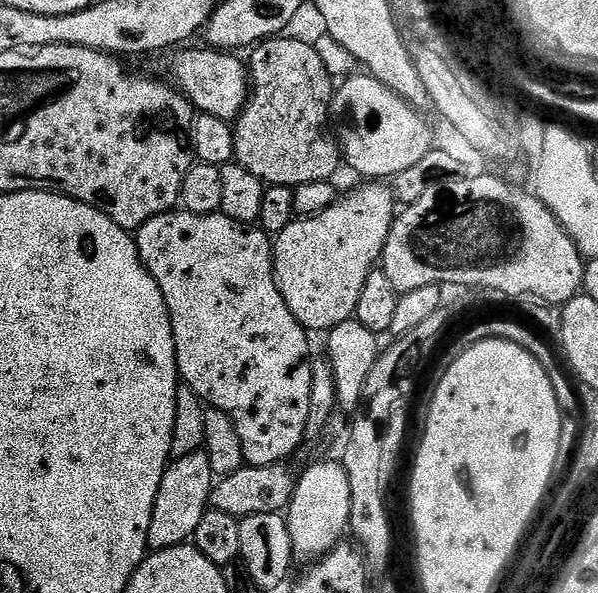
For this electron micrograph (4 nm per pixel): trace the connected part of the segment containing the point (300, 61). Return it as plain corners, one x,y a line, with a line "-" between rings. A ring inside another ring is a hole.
287,39
264,40
250,53
247,104
233,124
235,160
249,170
249,174
257,174
264,185
280,184
297,189
303,184
330,181
334,177
339,160
341,164
341,144
327,129
327,119
333,116
333,97
337,88
329,70
325,70
325,62
321,62
321,54
317,54
314,43

